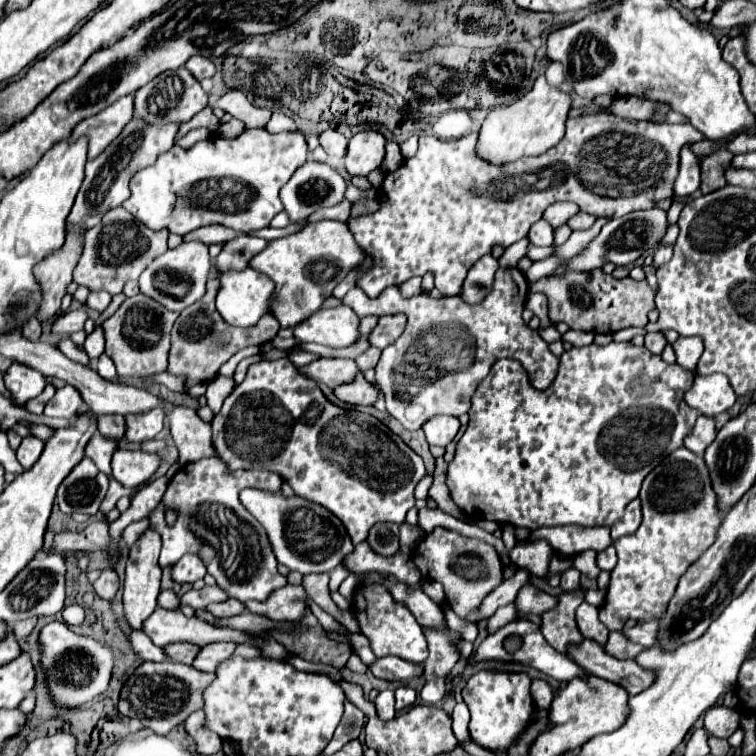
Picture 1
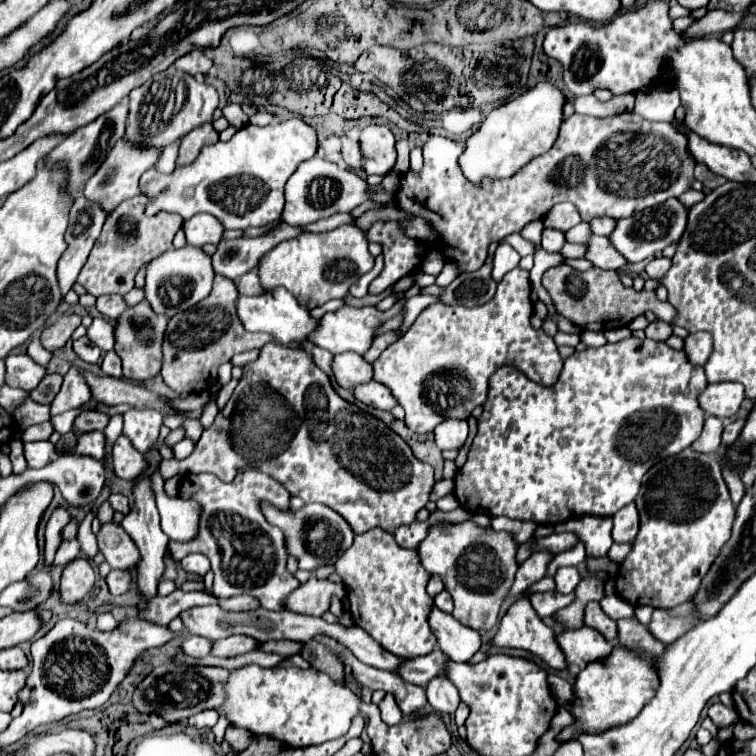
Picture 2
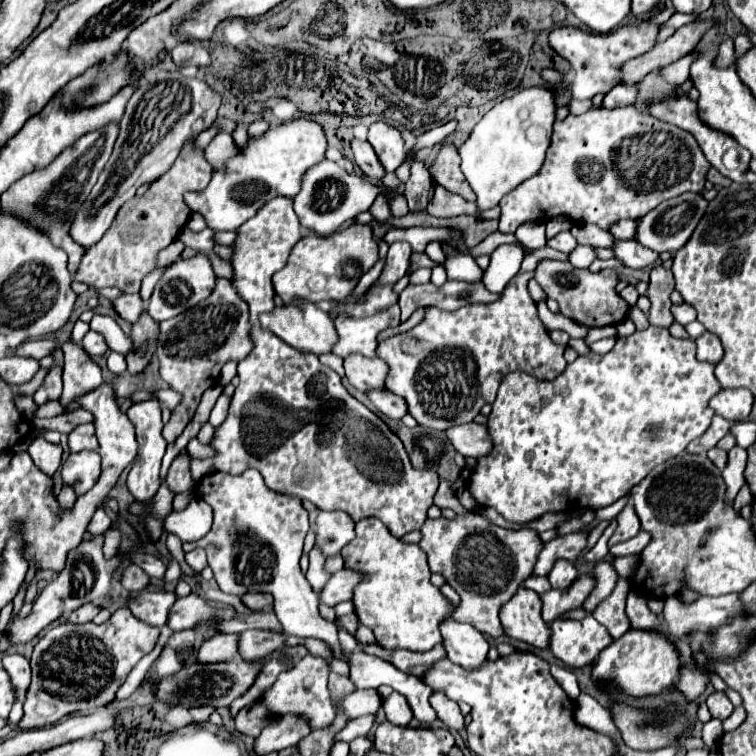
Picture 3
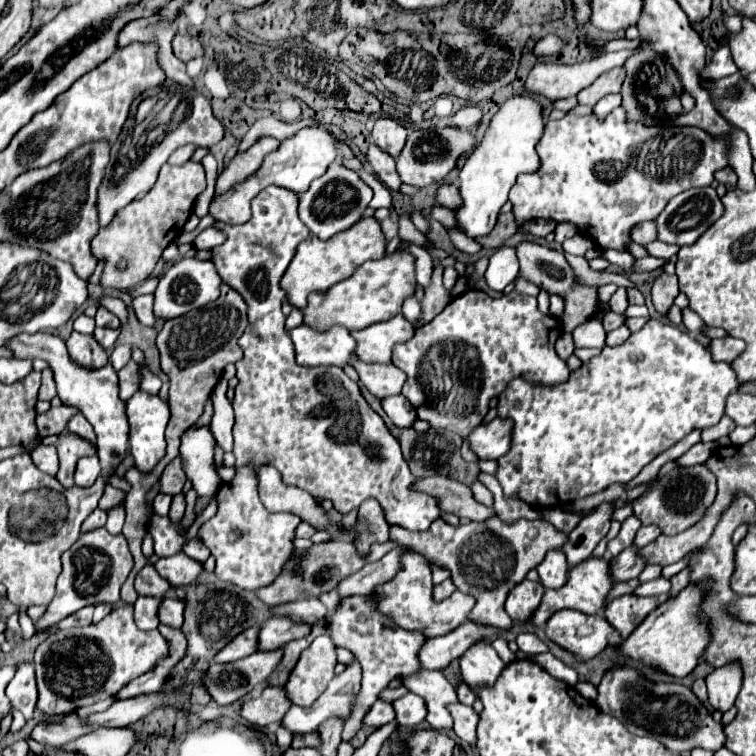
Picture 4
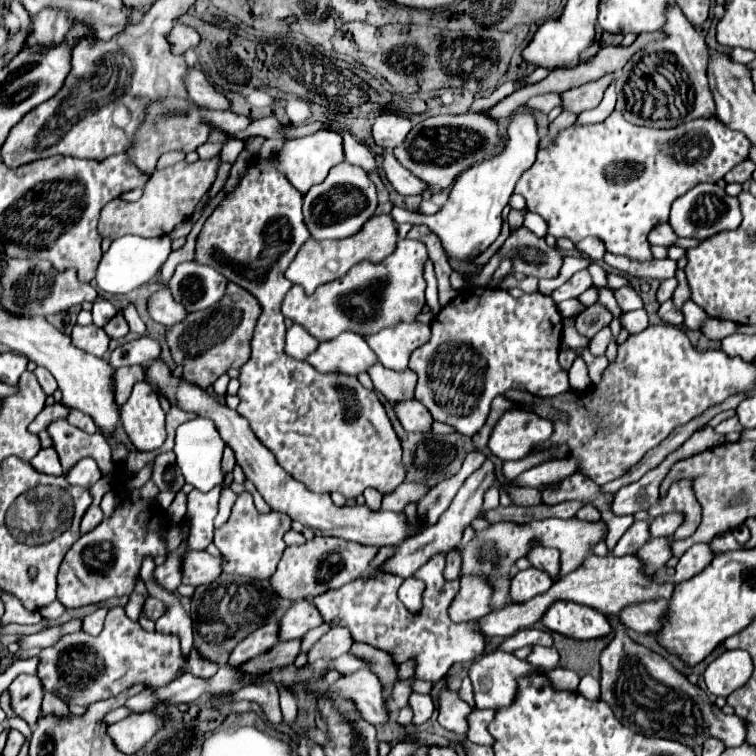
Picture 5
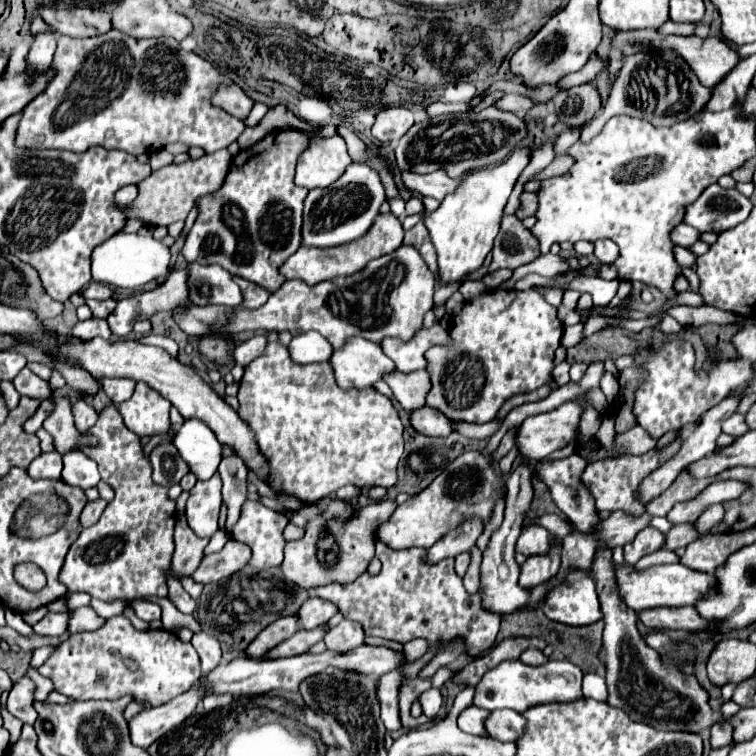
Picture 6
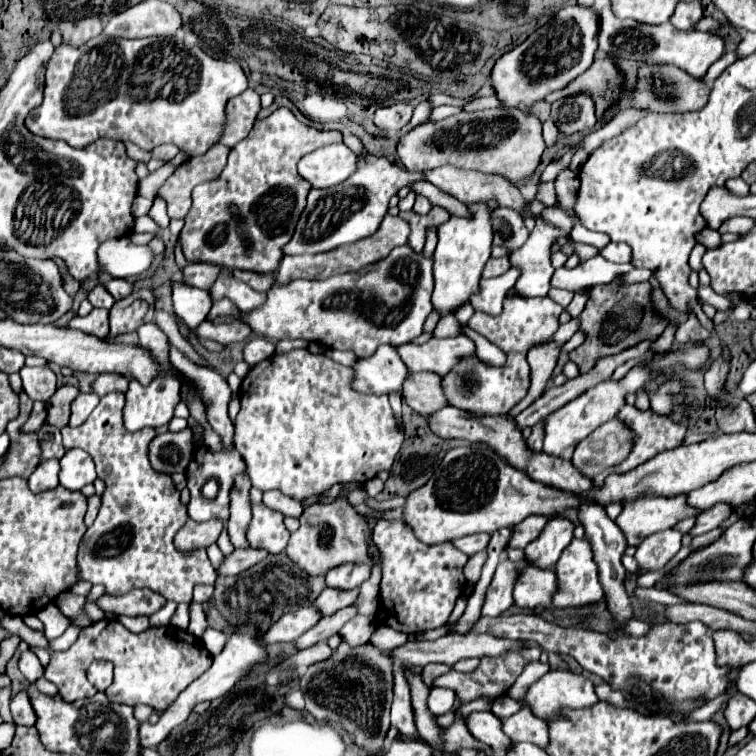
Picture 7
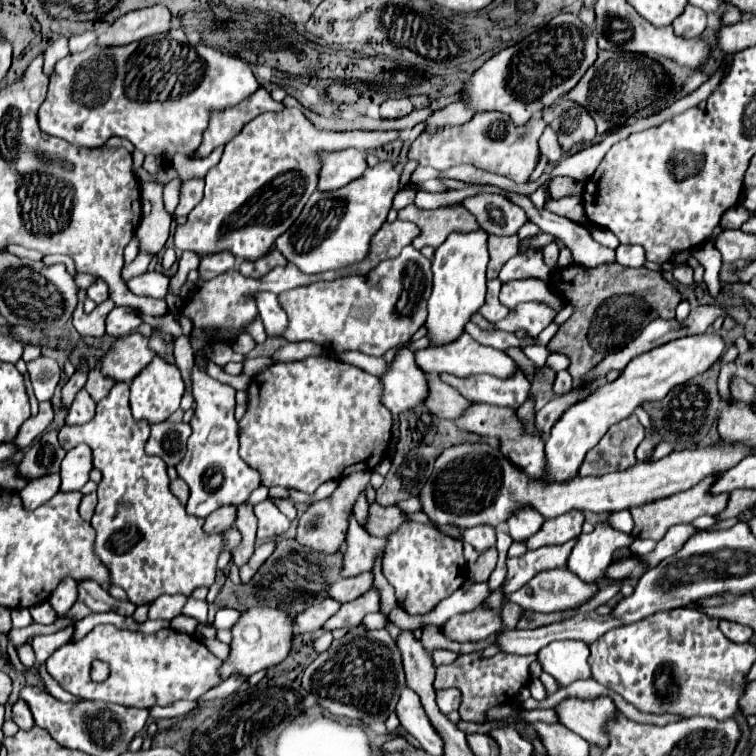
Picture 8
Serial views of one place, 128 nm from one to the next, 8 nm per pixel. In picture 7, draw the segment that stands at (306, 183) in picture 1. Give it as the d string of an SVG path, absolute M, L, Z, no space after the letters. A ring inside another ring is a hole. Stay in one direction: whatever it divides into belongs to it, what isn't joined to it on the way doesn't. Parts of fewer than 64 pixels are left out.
M374 158L356 168L356 172L342 184L332 188L318 188L308 192L308 204L298 220L296 232L284 248L284 254L320 254L334 250L374 234L388 212L390 198L408 184L408 180L422 180L420 174L408 174L404 168L390 164L386 158Z

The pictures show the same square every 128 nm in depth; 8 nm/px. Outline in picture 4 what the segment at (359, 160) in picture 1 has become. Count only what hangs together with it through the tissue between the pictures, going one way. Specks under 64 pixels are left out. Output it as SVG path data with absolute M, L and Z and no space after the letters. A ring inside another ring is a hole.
M380 118L376 120L374 124L374 130L372 130L372 140L376 146L380 146L384 152L388 152L392 158L398 158L402 148L404 148L404 142L406 142L406 128L392 120L392 118Z

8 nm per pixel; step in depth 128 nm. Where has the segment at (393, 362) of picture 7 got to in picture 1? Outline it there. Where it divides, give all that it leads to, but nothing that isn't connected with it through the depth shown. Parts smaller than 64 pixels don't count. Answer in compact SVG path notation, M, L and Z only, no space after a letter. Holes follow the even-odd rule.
M244 268L244 270L228 270L228 272L220 272L218 274L220 280L220 288L216 294L216 310L220 312L220 316L238 328L250 328L252 324L256 324L256 320L260 320L260 316L270 314L270 296L272 296L272 280L268 280L268 276L252 270L252 268Z

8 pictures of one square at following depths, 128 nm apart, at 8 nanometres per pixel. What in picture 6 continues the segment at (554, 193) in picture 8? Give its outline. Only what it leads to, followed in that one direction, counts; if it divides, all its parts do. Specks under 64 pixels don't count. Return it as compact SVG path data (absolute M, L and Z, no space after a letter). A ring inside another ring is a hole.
M524 192L520 196L520 206L516 210L516 218L524 220L536 212L536 192Z

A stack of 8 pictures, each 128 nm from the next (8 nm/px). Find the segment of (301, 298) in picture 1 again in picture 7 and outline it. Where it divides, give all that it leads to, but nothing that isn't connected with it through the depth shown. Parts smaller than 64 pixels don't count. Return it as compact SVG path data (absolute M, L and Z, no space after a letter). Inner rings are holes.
M386 214L380 228L364 238L364 240L358 240L354 244L344 244L332 252L322 252L322 254L316 254L316 256L284 256L282 258L282 264L278 268L278 282L280 284L288 284L290 280L296 280L296 278L304 278L308 280L326 280L334 274L344 274L344 272L354 272L354 270L360 270L376 260L382 260L384 256L388 256L388 252L396 246L404 246L408 242L408 224L400 218L400 216L390 216Z

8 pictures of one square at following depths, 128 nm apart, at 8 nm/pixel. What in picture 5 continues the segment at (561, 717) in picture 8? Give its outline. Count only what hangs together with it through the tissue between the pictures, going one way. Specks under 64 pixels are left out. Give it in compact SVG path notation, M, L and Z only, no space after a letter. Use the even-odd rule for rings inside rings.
M492 650L482 654L468 670L474 686L476 708L496 708L512 704L516 696L516 678L540 672L514 654ZM556 668L552 672L544 672L544 676L548 676L552 680L552 684L556 684L556 688L568 688L568 690L576 690L580 678L576 672L572 670L564 670L564 668Z

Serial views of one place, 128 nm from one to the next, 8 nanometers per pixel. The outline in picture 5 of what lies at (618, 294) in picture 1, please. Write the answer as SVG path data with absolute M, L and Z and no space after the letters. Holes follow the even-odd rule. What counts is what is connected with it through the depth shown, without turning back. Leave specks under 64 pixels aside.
M520 228L508 236L500 252L490 258L478 276L472 278L472 286L486 286L504 256L510 256L514 260L514 272L524 276L554 278L562 268L562 254L558 248L550 248L544 238L534 236L526 228ZM706 320L706 322L702 322L702 326L700 326L702 334L708 336L710 340L722 340L724 336L736 332L736 328L738 328L738 326L728 324L728 322L724 322L724 320Z

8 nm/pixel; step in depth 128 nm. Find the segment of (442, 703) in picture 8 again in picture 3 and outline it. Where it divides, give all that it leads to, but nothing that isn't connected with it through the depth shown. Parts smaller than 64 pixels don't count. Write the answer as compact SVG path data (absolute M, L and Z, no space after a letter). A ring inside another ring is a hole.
M392 692L388 698L384 698L382 708L386 712L386 720L394 726L408 726L408 722L412 720L412 710L408 708L408 702L400 698L398 692Z

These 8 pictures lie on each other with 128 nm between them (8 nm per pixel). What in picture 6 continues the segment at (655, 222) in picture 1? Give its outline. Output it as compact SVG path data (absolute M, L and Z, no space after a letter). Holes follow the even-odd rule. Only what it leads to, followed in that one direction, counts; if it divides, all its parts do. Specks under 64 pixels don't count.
M712 184L684 208L684 224L698 232L724 232L742 224L750 210L752 202L738 190L726 190Z

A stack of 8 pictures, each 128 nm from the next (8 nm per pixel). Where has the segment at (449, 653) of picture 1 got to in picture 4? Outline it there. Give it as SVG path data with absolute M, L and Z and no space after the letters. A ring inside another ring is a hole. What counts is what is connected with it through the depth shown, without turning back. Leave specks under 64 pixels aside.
M454 702L454 704L448 704L446 706L454 718L454 732L460 740L468 742L470 746L476 744L476 720L478 720L478 714L470 708L470 706L464 706L460 702Z

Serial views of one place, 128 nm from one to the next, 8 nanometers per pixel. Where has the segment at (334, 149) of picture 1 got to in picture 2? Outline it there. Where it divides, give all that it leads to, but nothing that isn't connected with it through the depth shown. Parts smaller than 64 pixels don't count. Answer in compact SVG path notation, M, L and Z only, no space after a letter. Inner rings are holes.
M340 138L342 140L342 158L348 166L360 168L362 166L362 156L360 156L360 144L352 142L350 138Z

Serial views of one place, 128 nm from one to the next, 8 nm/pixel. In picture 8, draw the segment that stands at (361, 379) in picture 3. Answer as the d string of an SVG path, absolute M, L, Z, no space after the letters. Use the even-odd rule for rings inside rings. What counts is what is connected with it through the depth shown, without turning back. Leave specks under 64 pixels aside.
M428 376L428 394L424 398L424 406L430 410L430 414L446 420L454 420L468 408L468 400L462 400L462 396L444 384L440 376Z

